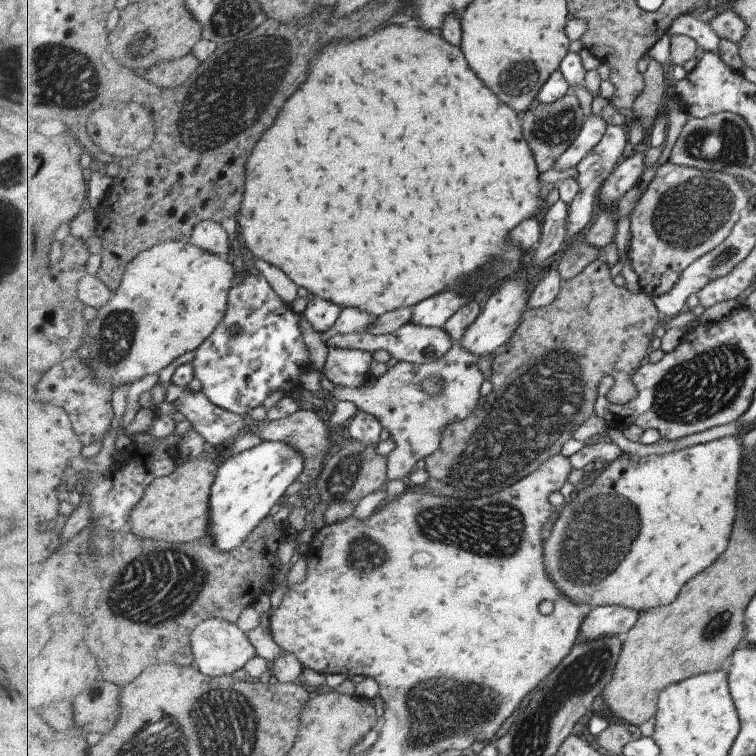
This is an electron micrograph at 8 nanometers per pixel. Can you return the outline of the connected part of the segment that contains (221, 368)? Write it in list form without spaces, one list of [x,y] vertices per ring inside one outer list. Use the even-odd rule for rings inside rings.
[[[263,274],[247,277],[248,279],[243,279],[241,284],[232,288],[228,293],[228,311],[224,320],[221,320],[213,335],[209,336],[209,339],[195,352],[191,362],[196,378],[201,382],[202,390],[211,403],[224,410],[245,416],[253,408],[263,404],[265,398],[269,398],[275,392],[283,392],[283,396],[295,390],[300,392],[303,389],[301,376],[312,370],[309,368],[311,350],[301,330],[301,313],[295,314],[295,310],[272,288]],[[231,328],[237,333],[233,334]]]

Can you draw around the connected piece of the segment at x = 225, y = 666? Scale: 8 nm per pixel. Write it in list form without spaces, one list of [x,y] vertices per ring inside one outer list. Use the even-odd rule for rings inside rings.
[[[210,619],[203,622],[192,635],[192,650],[196,666],[205,676],[213,678],[231,676],[233,672],[245,668],[249,660],[257,657],[257,648],[251,644],[249,636],[237,624],[224,619]]]

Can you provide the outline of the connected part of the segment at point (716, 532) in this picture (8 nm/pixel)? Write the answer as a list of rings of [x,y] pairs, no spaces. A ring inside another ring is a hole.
[[[735,434],[728,437],[721,437],[714,441],[700,443],[662,455],[647,455],[639,457],[637,454],[622,453],[619,458],[604,466],[597,479],[590,485],[575,492],[567,504],[559,513],[557,522],[553,524],[553,530],[549,532],[549,538],[545,540],[545,556],[549,558],[549,572],[553,572],[553,580],[561,592],[565,592],[575,604],[597,608],[597,606],[625,606],[625,608],[635,608],[639,614],[669,606],[673,604],[681,594],[682,587],[685,586],[697,574],[707,570],[713,562],[719,560],[719,556],[727,550],[733,524],[735,524],[735,514],[737,514],[737,496],[739,496],[739,478],[741,478],[741,468],[743,468],[743,438],[735,438]]]

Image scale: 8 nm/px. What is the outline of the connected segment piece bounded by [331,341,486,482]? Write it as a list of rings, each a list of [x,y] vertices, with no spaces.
[[[459,341],[454,342],[454,346],[440,359],[431,363],[424,364],[414,364],[408,361],[399,361],[396,365],[390,368],[381,378],[375,380],[375,384],[371,387],[361,387],[361,388],[347,388],[345,386],[335,386],[336,389],[331,391],[333,396],[337,398],[337,400],[349,400],[353,401],[359,407],[359,411],[367,412],[376,416],[383,427],[387,428],[389,434],[393,440],[395,440],[395,444],[397,446],[392,450],[391,454],[389,454],[388,460],[388,475],[387,480],[391,482],[391,480],[404,480],[416,470],[416,464],[419,460],[424,460],[433,453],[434,447],[437,446],[436,442],[439,438],[439,434],[441,434],[441,430],[445,428],[445,426],[449,426],[449,424],[453,424],[453,422],[463,422],[470,414],[473,414],[479,407],[479,400],[481,400],[481,384],[485,382],[485,376],[483,376],[483,372],[479,370],[479,366],[477,366],[478,361],[477,356],[474,356],[471,352],[465,351]]]

